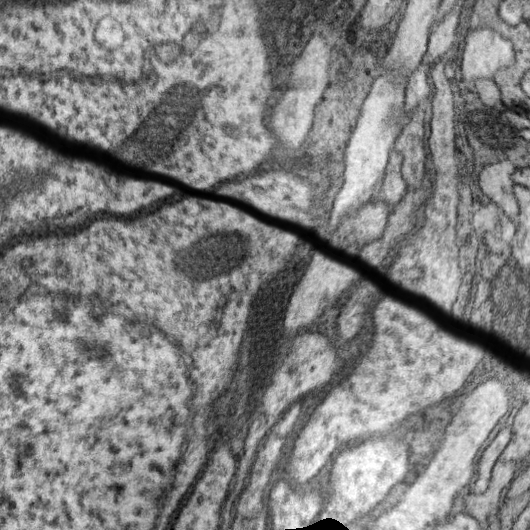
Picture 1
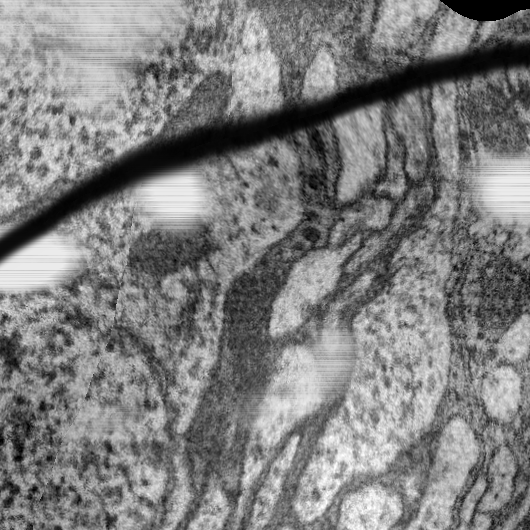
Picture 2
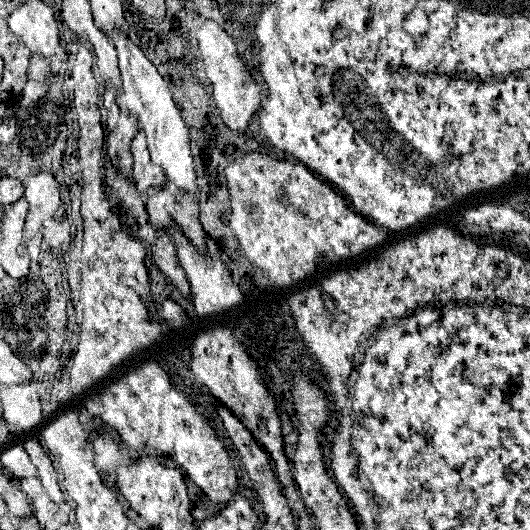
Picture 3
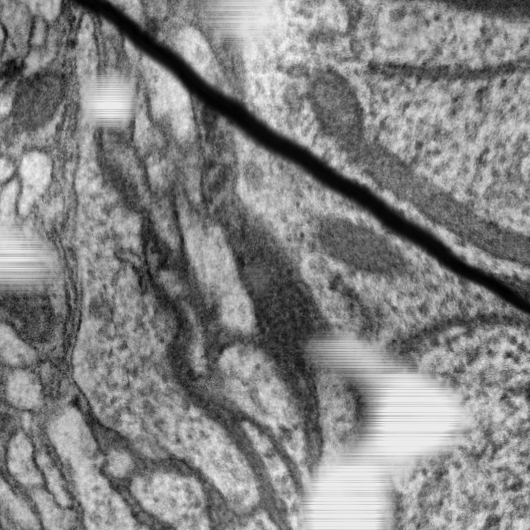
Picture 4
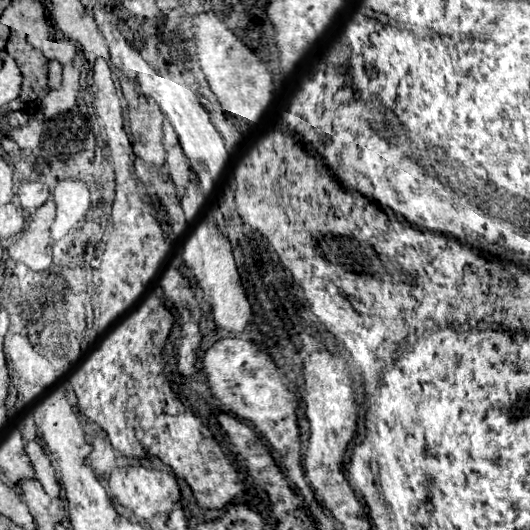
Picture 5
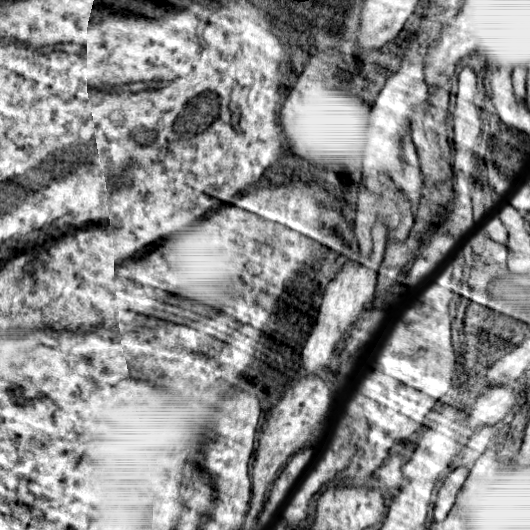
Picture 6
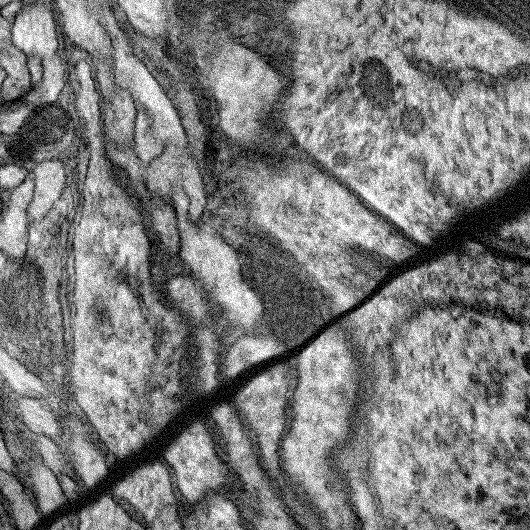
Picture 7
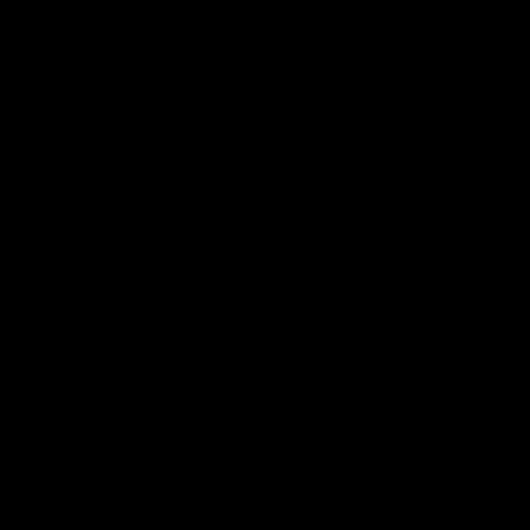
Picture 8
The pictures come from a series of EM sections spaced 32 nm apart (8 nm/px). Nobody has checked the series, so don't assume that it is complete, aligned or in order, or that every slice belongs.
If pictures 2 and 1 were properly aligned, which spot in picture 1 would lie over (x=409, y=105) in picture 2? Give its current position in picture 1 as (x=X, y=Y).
(x=413, y=130)

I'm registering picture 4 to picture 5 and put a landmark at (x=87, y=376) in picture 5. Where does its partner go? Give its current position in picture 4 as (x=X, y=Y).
(x=99, y=383)

